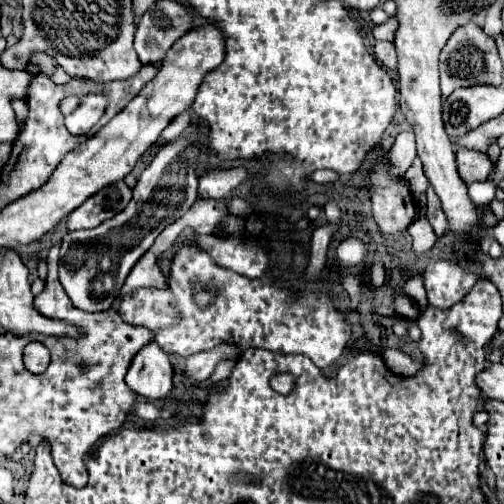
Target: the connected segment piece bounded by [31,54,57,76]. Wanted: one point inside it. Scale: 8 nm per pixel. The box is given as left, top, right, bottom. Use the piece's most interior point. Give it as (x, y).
(46, 64)

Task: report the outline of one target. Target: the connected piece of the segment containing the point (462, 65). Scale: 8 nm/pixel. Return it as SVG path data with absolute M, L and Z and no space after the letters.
M469 22L453 32L447 40L445 48L439 56L439 76L441 76L441 96L443 100L461 86L477 86L477 84L491 84L499 86L501 80L501 58L497 54L497 46L491 36L487 36L475 22Z

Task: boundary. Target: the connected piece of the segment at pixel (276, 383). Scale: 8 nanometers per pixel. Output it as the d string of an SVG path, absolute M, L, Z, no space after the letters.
M275 374L273 380L271 380L271 388L279 394L289 394L293 388L295 388L295 380L291 374Z

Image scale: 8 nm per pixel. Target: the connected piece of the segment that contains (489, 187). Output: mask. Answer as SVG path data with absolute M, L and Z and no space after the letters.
M493 180L469 184L469 196L477 206L485 206L485 204L493 202L495 200L495 184L493 184Z

